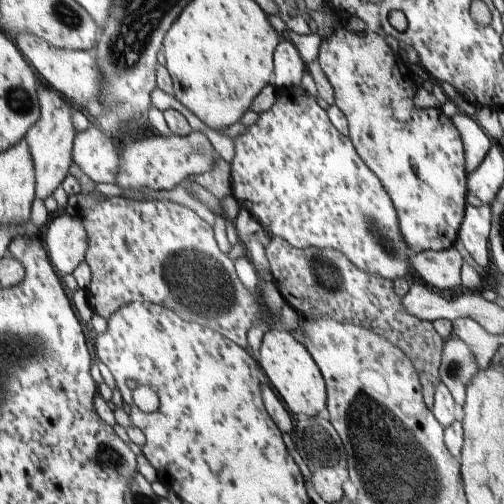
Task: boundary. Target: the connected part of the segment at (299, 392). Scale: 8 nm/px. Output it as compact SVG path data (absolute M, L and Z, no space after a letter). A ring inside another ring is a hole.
M285 328L267 329L258 350L260 366L268 374L268 381L279 395L288 412L317 416L327 409L327 389L324 377L308 350L296 342Z

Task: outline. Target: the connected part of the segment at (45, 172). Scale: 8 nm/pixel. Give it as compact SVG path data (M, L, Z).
M41 86L39 93L43 115L33 125L25 138L30 146L35 168L35 199L45 201L51 196L71 169L70 150L74 140L74 126L70 120L70 106L52 90Z

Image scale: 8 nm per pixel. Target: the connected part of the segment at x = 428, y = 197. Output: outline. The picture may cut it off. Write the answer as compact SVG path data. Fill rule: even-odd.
M341 22L340 27L341 28L337 28L329 38L322 38L317 59L326 78L330 81L332 87L334 87L336 98L335 106L338 106L338 108L342 110L344 117L347 119L349 138L355 147L356 153L366 166L372 170L372 173L378 176L382 187L387 191L388 197L391 199L392 205L395 207L397 213L402 239L412 252L440 251L454 247L459 238L459 231L461 230L465 216L465 207L467 206L466 198L469 192L467 188L468 175L465 172L465 151L463 150L463 143L458 130L456 130L454 124L451 122L451 118L446 117L440 109L436 107L426 109L416 108L413 98L418 91L418 86L412 68L405 63L400 54L396 54L392 51L392 48L386 43L385 36L380 35L376 31L366 31L358 34L356 34L356 32L350 32L350 30L344 28L344 22Z

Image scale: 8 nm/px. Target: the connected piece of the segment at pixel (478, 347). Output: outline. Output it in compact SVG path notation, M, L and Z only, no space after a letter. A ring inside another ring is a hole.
M458 318L453 322L452 335L462 340L474 356L478 369L486 369L500 346L500 336L488 333L472 318Z

